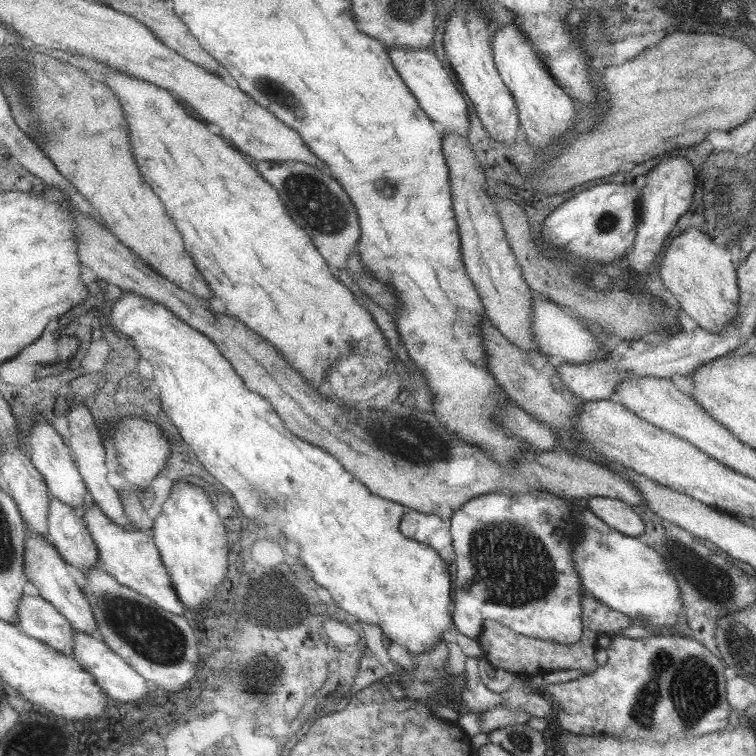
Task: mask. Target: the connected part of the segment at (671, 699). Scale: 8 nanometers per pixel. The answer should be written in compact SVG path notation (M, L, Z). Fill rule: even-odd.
M624 635L612 637L610 645L607 648L608 660L606 664L600 665L594 672L587 673L580 678L566 681L565 683L550 684L543 676L528 677L529 685L535 685L537 688L546 690L552 695L553 704L558 713L558 724L562 730L577 735L598 735L618 736L628 740L655 740L656 742L666 742L672 738L682 739L692 736L702 736L718 730L724 730L728 724L728 716L732 708L727 701L727 680L724 677L724 669L727 667L722 658L717 657L711 650L708 650L701 642L698 642L693 636L649 636L643 638L630 638Z

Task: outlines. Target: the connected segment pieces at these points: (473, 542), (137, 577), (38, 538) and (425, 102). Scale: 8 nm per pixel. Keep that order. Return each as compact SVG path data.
M534 489L523 493L513 493L512 491L496 491L485 495L475 496L468 502L465 502L451 516L451 537L455 550L456 580L454 584L454 611L452 613L453 622L460 633L476 639L481 634L483 622L485 620L496 620L500 624L511 628L518 634L529 636L530 638L538 638L540 640L549 640L558 644L574 644L578 642L583 635L583 608L581 598L584 590L582 581L579 578L578 571L574 568L573 546L575 545L575 536L579 532L579 516L576 515L573 500L555 495L544 489Z
M93 500L87 501L86 512L85 520L100 547L102 565L106 570L117 577L121 584L149 596L167 611L184 616L187 606L182 602L180 593L173 584L173 576L166 566L154 535L146 534L145 530L128 529L116 524Z
M31 532L26 553L26 568L31 582L38 587L42 596L53 602L65 614L76 630L88 632L92 635L101 634L100 624L96 616L94 605L90 602L85 588L81 582L81 576L74 570L69 560L58 550L56 544L46 536Z
M402 45L388 48L393 64L401 73L402 81L413 91L420 102L422 110L433 120L442 131L458 133L467 138L469 129L469 114L466 108L466 98L450 80L448 72L442 66L442 61L431 49L419 49Z

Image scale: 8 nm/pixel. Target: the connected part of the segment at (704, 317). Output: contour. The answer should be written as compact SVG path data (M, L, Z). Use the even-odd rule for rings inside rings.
M691 227L684 234L678 235L668 246L660 265L660 278L665 290L669 290L678 300L681 309L694 319L700 328L708 332L722 332L724 327L738 315L739 287L737 271L732 264L730 249L719 246L704 231Z

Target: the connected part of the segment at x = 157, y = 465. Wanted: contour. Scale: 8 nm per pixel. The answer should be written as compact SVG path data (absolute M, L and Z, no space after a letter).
M128 418L128 420L118 422L114 426L114 431L120 462L118 472L130 482L130 488L136 490L150 488L152 482L158 478L158 474L164 472L170 456L173 455L173 443L172 440L169 440L169 436L166 436L166 430L153 420Z

